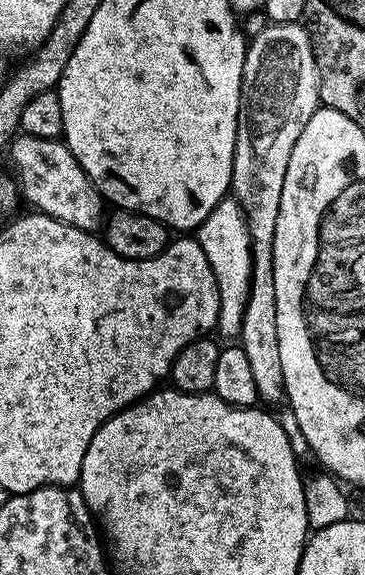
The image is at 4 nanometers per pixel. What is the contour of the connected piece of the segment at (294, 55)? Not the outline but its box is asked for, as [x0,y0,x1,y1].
[231,22,320,403]

